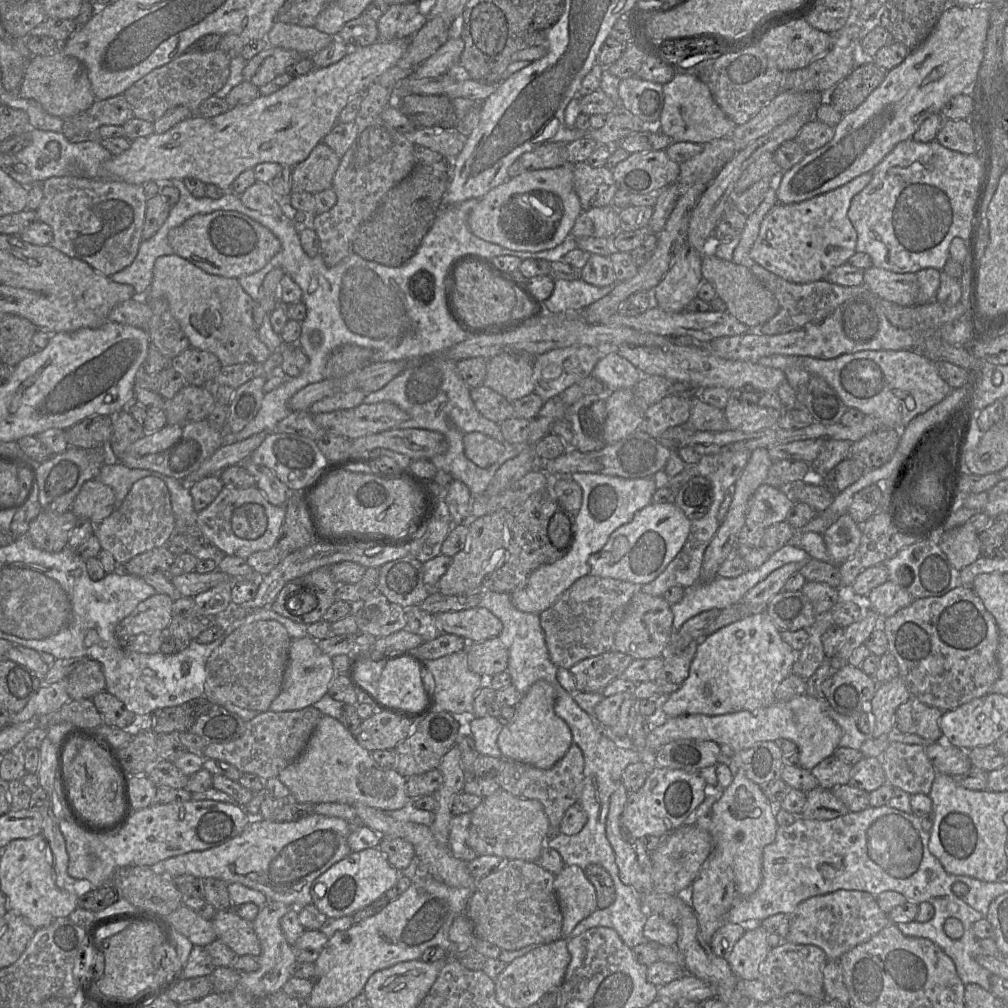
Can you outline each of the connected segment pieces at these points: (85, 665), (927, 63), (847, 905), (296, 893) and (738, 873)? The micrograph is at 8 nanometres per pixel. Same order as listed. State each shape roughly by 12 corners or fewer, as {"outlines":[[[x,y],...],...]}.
{"outlines":[[[87,659],[66,678],[72,700],[105,690],[101,664]],[[993,3],[948,5],[833,138],[782,172],[778,203],[872,171],[971,95]],[[837,890],[802,901],[784,941],[828,960],[890,920],[876,896]],[[317,813],[255,817],[219,846],[149,867],[240,883],[291,908],[351,853]],[[738,771],[707,829],[738,897],[761,884],[778,828],[761,787]]]}

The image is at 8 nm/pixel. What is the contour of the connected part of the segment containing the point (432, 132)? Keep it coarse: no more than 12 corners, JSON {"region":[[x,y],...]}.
{"region":[[418,128],[404,135],[414,145],[455,159],[465,143],[456,131]]}

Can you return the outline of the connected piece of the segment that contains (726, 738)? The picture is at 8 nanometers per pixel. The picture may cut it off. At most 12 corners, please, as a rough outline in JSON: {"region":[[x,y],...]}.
{"region":[[802,694],[756,711],[669,717],[657,751],[678,739],[739,752],[789,739],[811,770],[839,747],[826,704]]}

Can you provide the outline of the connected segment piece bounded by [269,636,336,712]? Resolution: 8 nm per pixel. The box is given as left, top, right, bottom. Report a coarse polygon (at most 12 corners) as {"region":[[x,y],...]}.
{"region":[[309,636],[292,639],[274,712],[319,701],[336,675]]}

